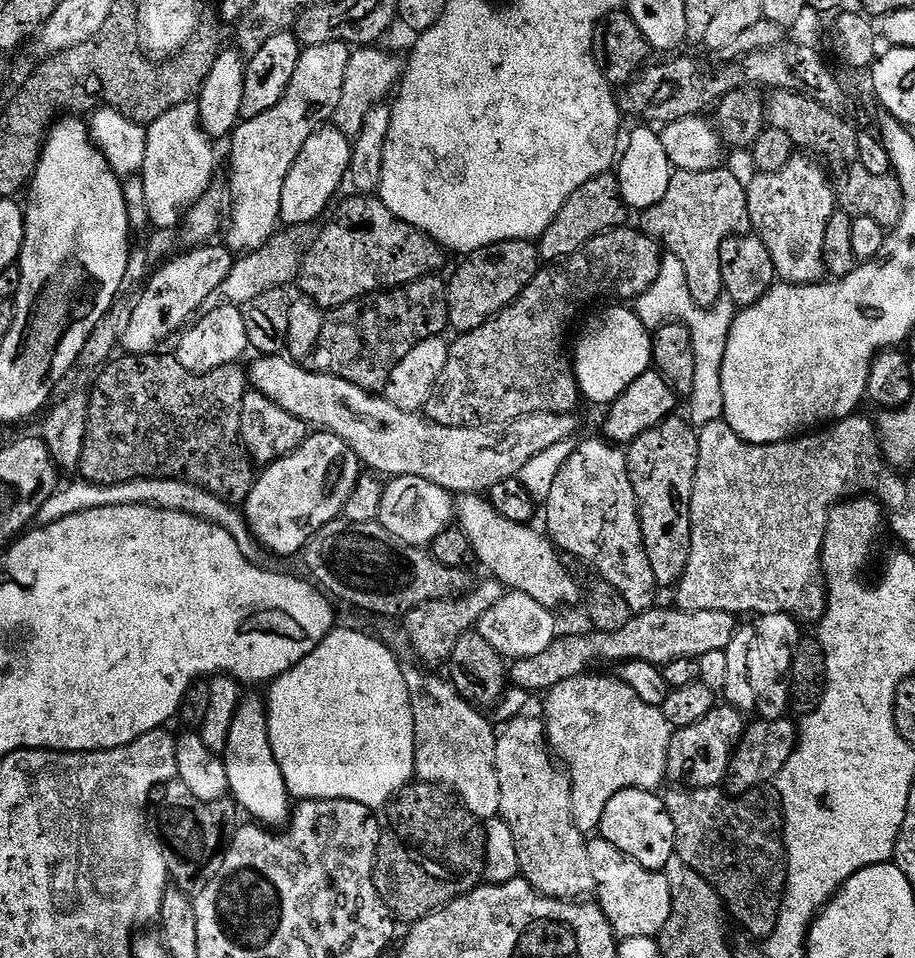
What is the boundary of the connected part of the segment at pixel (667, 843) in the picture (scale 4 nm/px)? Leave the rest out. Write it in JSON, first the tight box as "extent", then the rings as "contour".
{"extent":[598,788,676,872],"contour":[[[627,788],[614,794],[614,798],[606,802],[606,810],[602,810],[598,836],[610,842],[610,846],[618,846],[618,850],[634,858],[638,866],[651,872],[664,872],[676,856],[676,839],[674,822],[670,822],[663,799],[656,795],[655,791],[646,788]]]}

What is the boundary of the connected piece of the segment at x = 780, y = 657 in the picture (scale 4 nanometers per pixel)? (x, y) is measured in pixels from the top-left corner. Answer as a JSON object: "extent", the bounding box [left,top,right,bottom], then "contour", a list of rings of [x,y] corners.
{"extent":[747,618,802,721],"contour":[[[760,618],[747,652],[747,676],[753,687],[755,715],[762,720],[778,721],[789,713],[789,671],[792,669],[793,650],[802,639],[801,625],[791,618]]]}

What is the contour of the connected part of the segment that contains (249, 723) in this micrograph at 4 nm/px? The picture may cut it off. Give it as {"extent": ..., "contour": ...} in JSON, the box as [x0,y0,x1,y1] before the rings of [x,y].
{"extent":[222,695,290,818],"contour":[[[245,695],[240,701],[238,710],[234,714],[232,720],[227,721],[228,741],[224,744],[224,752],[222,751],[222,759],[224,761],[224,769],[226,770],[226,778],[228,779],[228,790],[231,799],[235,801],[241,809],[244,808],[249,812],[249,817],[260,818],[256,816],[284,816],[287,817],[290,812],[290,797],[288,787],[282,778],[282,770],[278,766],[278,762],[274,758],[274,750],[270,746],[270,734],[268,733],[268,710],[263,699],[260,700],[256,696]]]}

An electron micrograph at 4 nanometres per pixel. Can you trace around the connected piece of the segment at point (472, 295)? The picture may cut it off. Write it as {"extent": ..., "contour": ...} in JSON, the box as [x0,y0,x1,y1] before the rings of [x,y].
{"extent":[448,240,542,333],"contour":[[[507,240],[467,253],[448,284],[448,323],[457,333],[473,332],[509,308],[542,267],[540,249],[531,240]]]}

